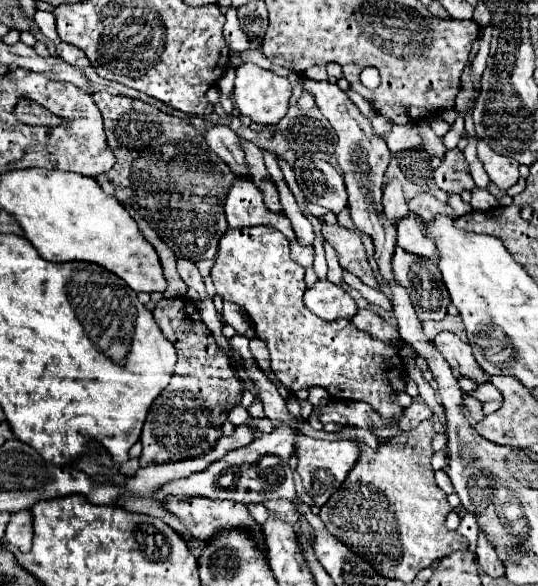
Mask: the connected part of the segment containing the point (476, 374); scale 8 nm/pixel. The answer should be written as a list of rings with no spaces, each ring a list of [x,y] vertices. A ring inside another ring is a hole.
[[[445,331],[445,333],[439,333],[433,343],[443,353],[443,357],[449,361],[451,369],[457,375],[467,377],[477,385],[483,385],[483,383],[489,381],[489,377],[481,371],[479,363],[475,361],[475,357],[471,353],[471,347],[467,343],[463,343],[457,335]]]

